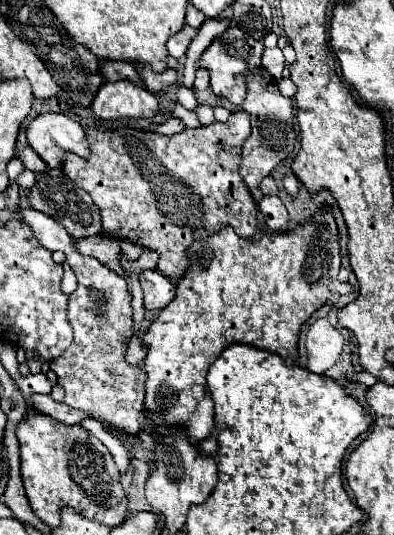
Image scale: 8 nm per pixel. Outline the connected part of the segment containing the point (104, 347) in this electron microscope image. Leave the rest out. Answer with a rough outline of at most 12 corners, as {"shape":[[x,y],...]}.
{"shape":[[16,210],[34,238],[62,250],[78,288],[74,340],[50,370],[64,402],[134,436],[146,372],[124,276],[72,246],[60,222]]}

